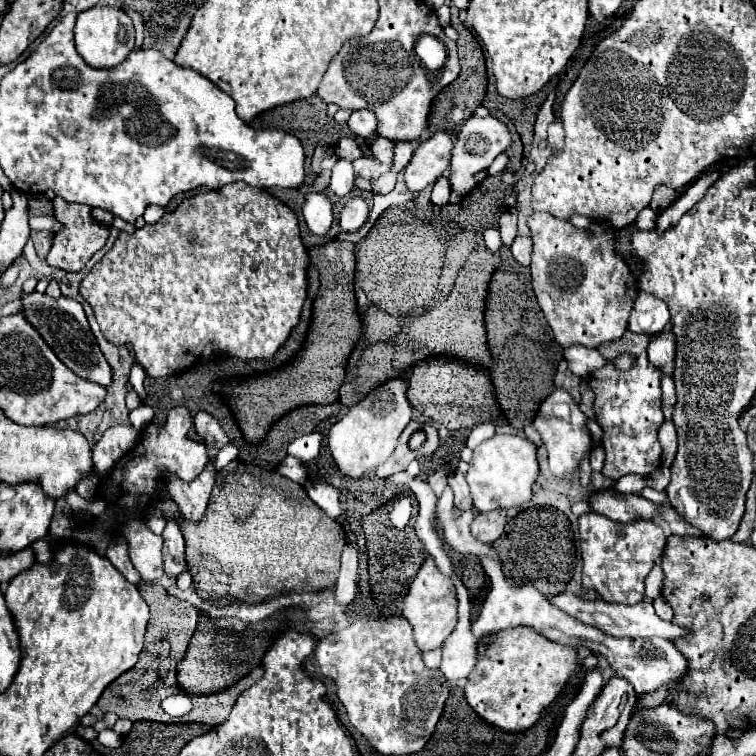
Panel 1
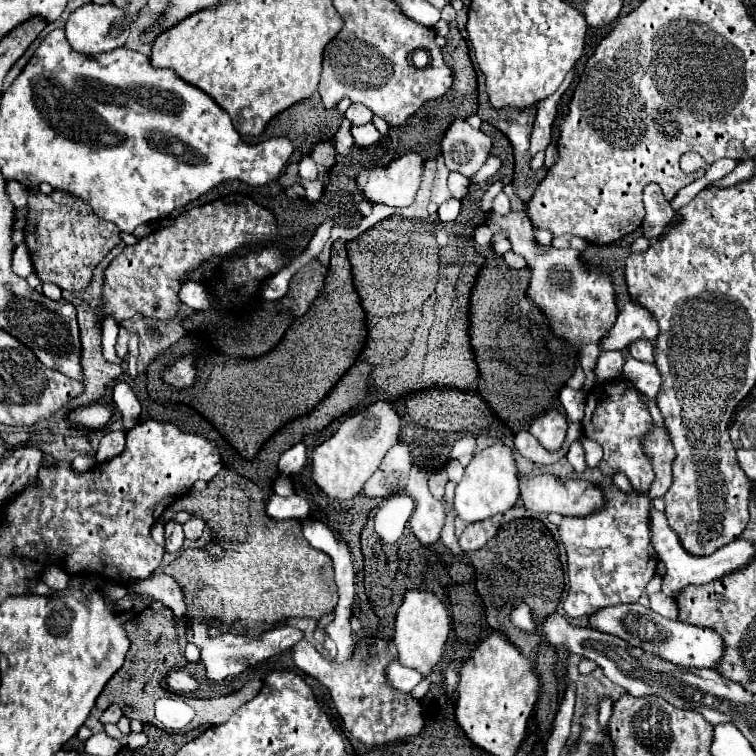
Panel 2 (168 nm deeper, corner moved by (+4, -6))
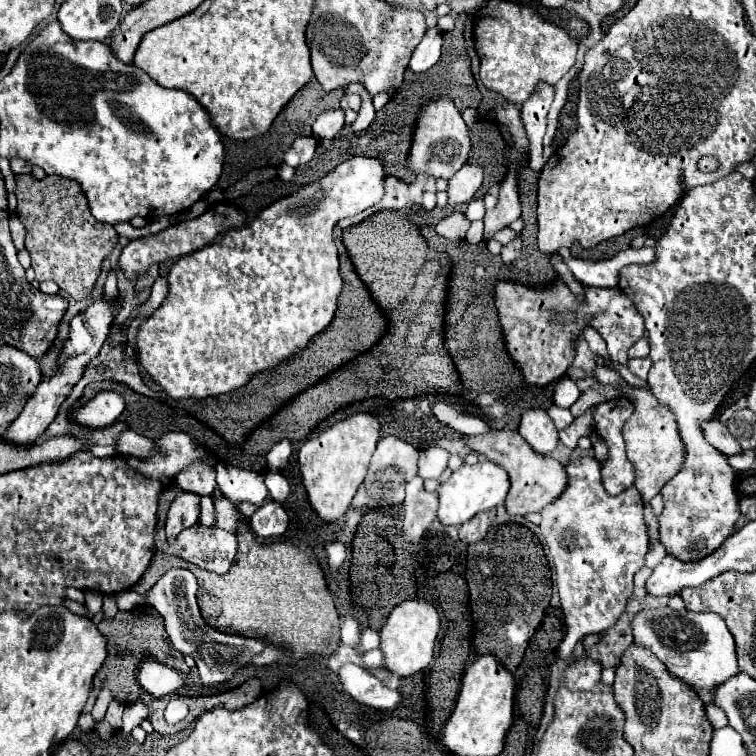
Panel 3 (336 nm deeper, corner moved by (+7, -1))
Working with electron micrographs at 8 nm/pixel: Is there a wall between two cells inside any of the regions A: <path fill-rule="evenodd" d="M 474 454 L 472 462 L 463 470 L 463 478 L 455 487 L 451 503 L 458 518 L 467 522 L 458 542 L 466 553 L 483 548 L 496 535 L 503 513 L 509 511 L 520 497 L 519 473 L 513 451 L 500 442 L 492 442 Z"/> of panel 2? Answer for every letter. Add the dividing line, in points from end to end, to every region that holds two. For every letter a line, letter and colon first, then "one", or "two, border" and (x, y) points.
A: two, border (501, 515), (494, 514), (486, 519), (468, 524)

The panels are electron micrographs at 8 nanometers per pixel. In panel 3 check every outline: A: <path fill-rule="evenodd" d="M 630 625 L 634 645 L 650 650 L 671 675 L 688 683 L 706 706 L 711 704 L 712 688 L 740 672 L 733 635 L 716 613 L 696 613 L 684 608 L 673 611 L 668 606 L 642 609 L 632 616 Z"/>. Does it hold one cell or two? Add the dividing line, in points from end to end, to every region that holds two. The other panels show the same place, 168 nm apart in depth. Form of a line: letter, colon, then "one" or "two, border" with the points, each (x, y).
A: one

